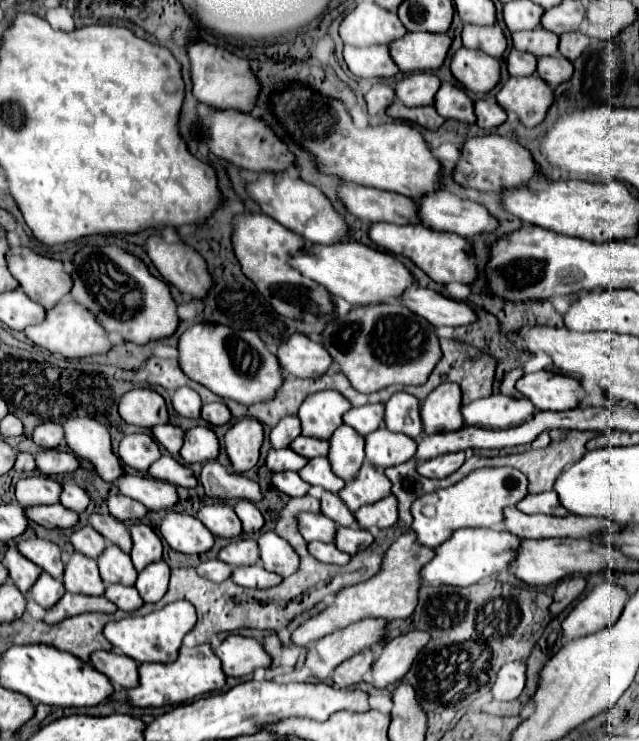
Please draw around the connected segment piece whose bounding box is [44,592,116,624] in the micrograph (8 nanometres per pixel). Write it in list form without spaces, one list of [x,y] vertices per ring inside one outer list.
[[[66,592],[56,606],[46,610],[44,622],[48,624],[56,624],[68,616],[76,616],[76,614],[84,614],[84,612],[116,612],[116,606],[106,600],[104,596],[84,596],[84,594],[72,594]]]

